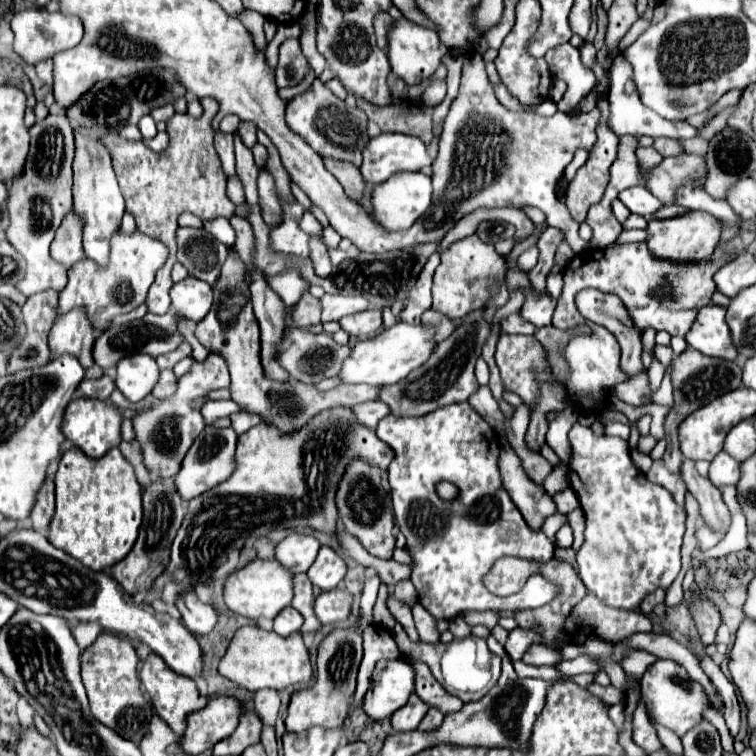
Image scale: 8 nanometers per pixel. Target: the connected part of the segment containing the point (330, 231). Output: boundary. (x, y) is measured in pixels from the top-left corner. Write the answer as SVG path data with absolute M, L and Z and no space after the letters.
M329 225L323 230L323 241L328 249L335 249L341 241L340 235Z

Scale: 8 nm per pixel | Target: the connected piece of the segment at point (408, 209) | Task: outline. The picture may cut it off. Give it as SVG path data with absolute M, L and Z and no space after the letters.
M416 171L416 175L396 175L396 179L388 179L388 183L376 185L370 199L374 223L384 231L402 231L412 227L412 223L428 209L432 201L432 181L420 171Z

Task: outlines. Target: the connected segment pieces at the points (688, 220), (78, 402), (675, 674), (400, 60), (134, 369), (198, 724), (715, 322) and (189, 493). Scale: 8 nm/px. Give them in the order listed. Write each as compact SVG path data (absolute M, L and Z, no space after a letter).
M692 211L688 215L668 221L648 221L646 233L648 233L646 245L654 257L678 263L690 263L690 261L706 261L712 257L720 239L720 225L706 211Z
M76 397L70 401L66 415L64 415L64 435L70 439L78 449L82 449L88 457L102 457L108 449L118 447L122 437L120 437L120 425L122 425L122 413L118 407L112 407L108 401L98 401L98 399L84 399Z
M656 659L642 677L642 697L646 701L648 713L654 715L654 719L672 729L678 737L682 737L688 729L692 729L696 723L702 721L702 711L708 707L708 699L702 691L702 687L688 677L684 667L680 667L672 659Z
M400 19L394 23L392 31L390 31L390 53L388 53L388 59L390 59L390 67L392 71L408 85L418 85L422 81L426 81L440 65L440 59L442 55L448 51L440 39L438 39L438 33L432 31L432 29L426 29L426 27L420 27L418 23L412 23L408 19Z
M136 353L128 355L128 359L120 359L116 387L124 393L124 397L132 403L142 401L146 395L152 393L158 381L160 369L152 355Z
M214 697L210 703L188 717L188 727L182 737L182 749L188 755L200 755L212 749L218 741L232 735L240 717L240 701L236 697Z
M722 305L702 307L686 335L686 343L708 357L736 359L738 353L736 347L732 345L724 315L726 315L726 307Z
M206 427L196 437L186 459L182 461L180 473L176 475L176 487L178 487L178 493L182 495L182 499L190 501L190 499L198 497L200 493L220 485L224 479L228 479L228 475L232 475L232 471L236 469L236 463L234 463L236 439L238 439L238 435L234 429L216 429L216 427Z

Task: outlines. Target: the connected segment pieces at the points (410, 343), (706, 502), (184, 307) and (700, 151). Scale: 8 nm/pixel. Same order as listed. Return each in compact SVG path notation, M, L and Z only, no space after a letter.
M398 321L394 327L384 329L374 339L358 341L352 347L348 359L344 359L344 367L340 369L338 379L342 385L358 385L358 383L366 383L374 387L394 385L430 357L434 349L432 335L434 335L434 329L428 325L408 325Z
M686 459L682 465L682 479L688 491L696 497L700 505L700 515L706 525L714 531L726 533L730 527L730 511L722 499L722 493L706 477L698 475L698 471L694 469L694 461L690 459Z
M186 277L184 281L174 283L170 297L174 313L196 323L204 319L212 307L212 287L196 277Z
M694 137L694 139L682 139L680 145L684 147L686 153L692 153L692 155L706 155L708 151L708 141L702 139L702 137Z

